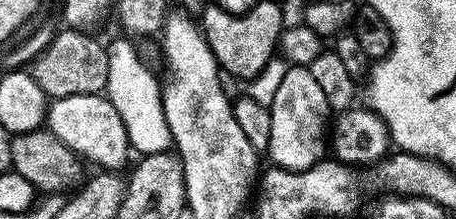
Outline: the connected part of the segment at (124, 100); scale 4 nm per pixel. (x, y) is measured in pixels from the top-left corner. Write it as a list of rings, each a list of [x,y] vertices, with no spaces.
[[[117,38],[113,43],[108,43],[107,84],[104,93],[115,108],[115,112],[119,112],[127,128],[129,145],[138,155],[166,153],[173,146],[173,137],[171,128],[167,128],[167,120],[163,116],[162,85],[159,78],[157,82],[156,76],[141,60],[136,48],[128,42],[130,39],[125,38]]]

